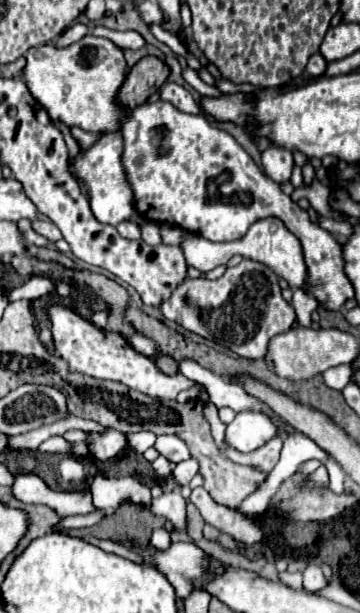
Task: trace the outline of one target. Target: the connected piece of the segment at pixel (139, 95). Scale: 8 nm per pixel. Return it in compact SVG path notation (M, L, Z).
M144 57L130 69L120 89L118 101L130 109L146 103L148 97L154 95L156 89L166 83L168 75L170 75L170 67L162 59Z

